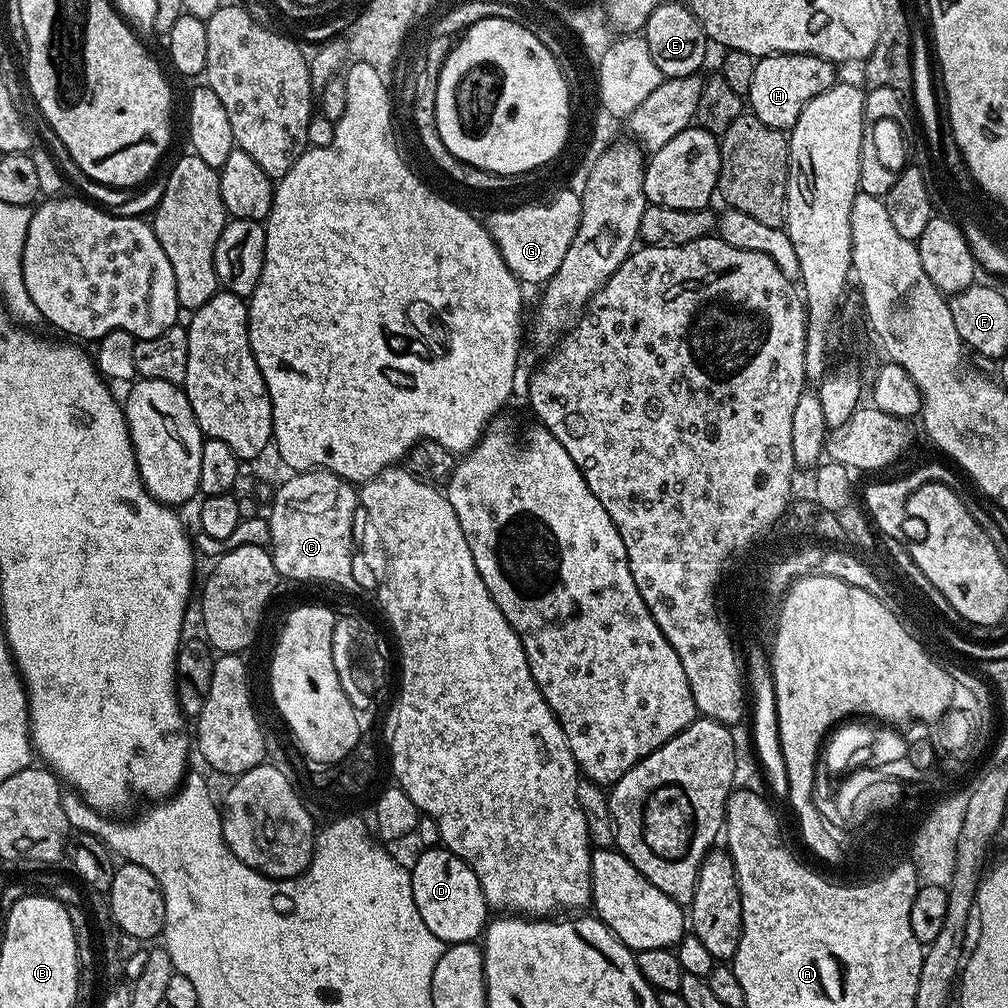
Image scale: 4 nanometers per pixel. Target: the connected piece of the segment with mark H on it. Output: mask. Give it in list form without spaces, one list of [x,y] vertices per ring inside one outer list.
[[[780,54],[779,56],[761,56],[757,59],[754,70],[754,82],[750,82],[750,90],[746,97],[747,107],[751,115],[757,116],[766,126],[781,130],[791,130],[794,122],[798,122],[798,114],[818,94],[837,83],[837,65],[831,60],[823,60],[817,56],[802,54]]]

